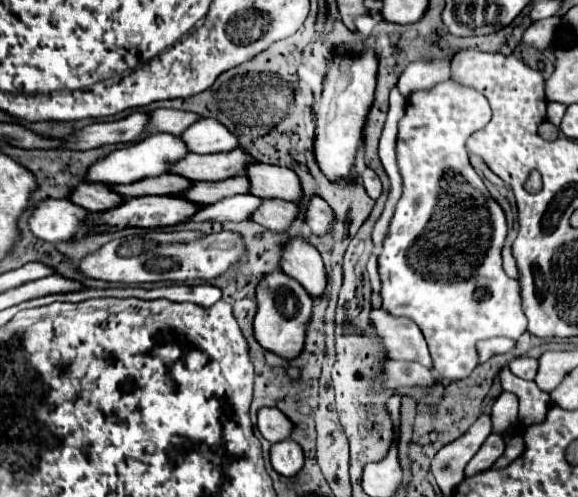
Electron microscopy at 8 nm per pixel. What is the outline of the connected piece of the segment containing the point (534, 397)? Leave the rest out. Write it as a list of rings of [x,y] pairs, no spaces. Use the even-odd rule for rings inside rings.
[[[508,367],[500,369],[500,381],[502,381],[502,389],[512,391],[520,399],[518,421],[524,427],[544,421],[544,413],[548,413],[548,407],[552,405],[548,393],[540,391],[534,381],[524,381],[524,379],[512,375]]]

